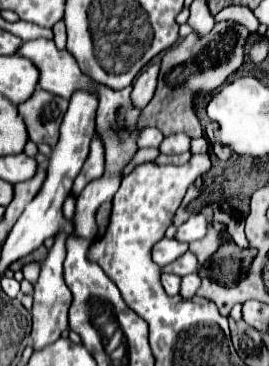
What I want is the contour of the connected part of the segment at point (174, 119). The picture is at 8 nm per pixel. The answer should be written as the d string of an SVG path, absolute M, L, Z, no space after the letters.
M216 23L214 29L202 39L188 35L186 39L172 45L160 59L158 87L152 101L142 109L142 115L146 115L150 123L168 123L168 129L182 131L188 137L202 137L202 127L194 113L192 95L208 93L220 87L226 81L226 77L242 65L248 35L250 33L242 25Z

